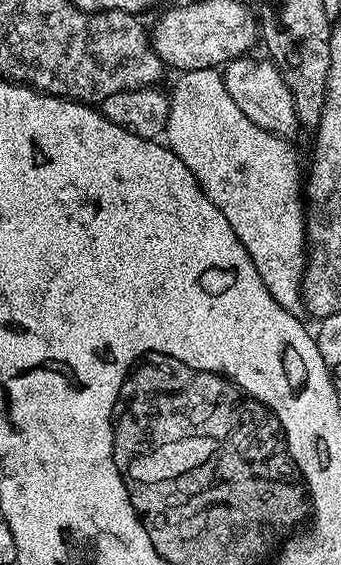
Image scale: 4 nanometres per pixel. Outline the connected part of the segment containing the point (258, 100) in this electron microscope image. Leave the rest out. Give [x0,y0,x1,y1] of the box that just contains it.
[222,57,298,137]

